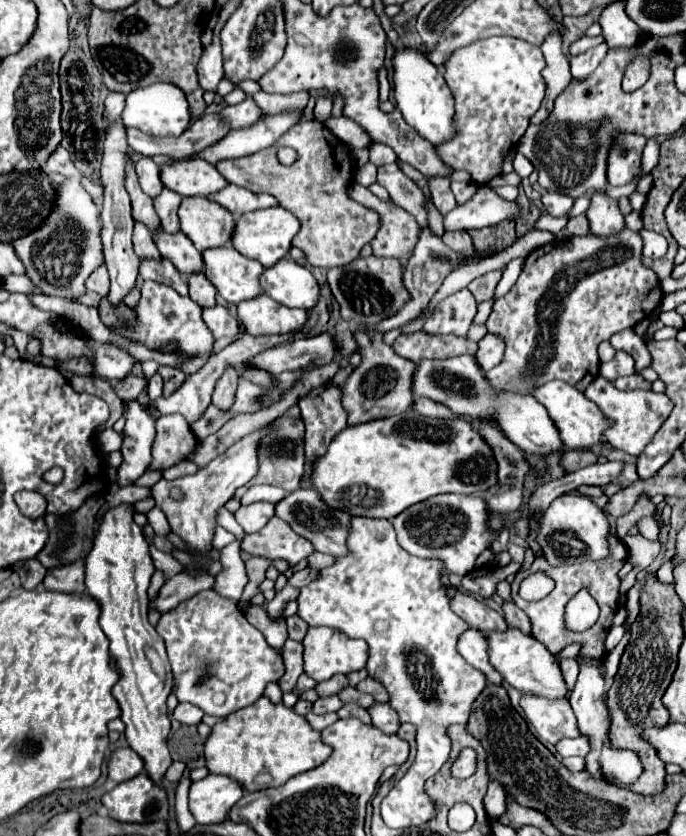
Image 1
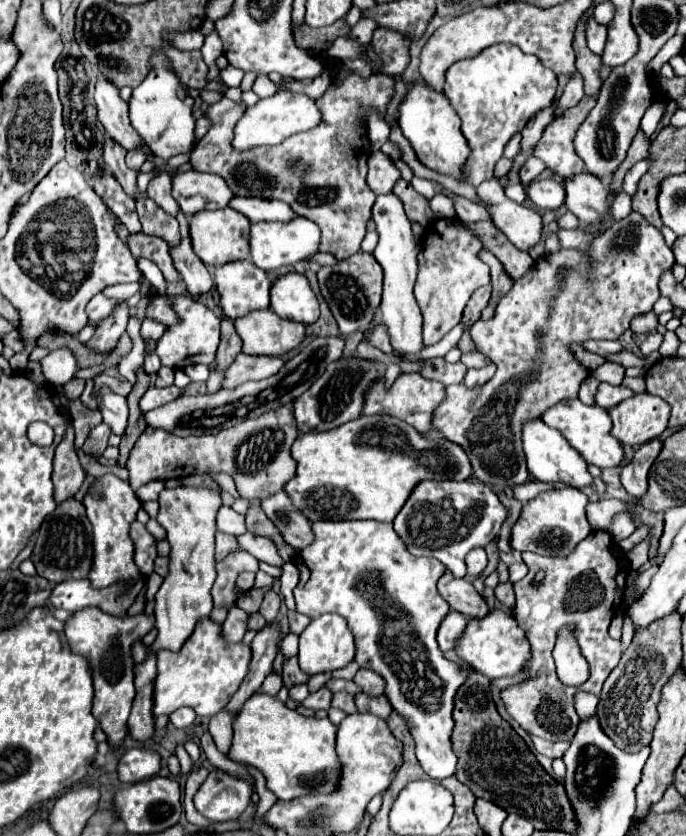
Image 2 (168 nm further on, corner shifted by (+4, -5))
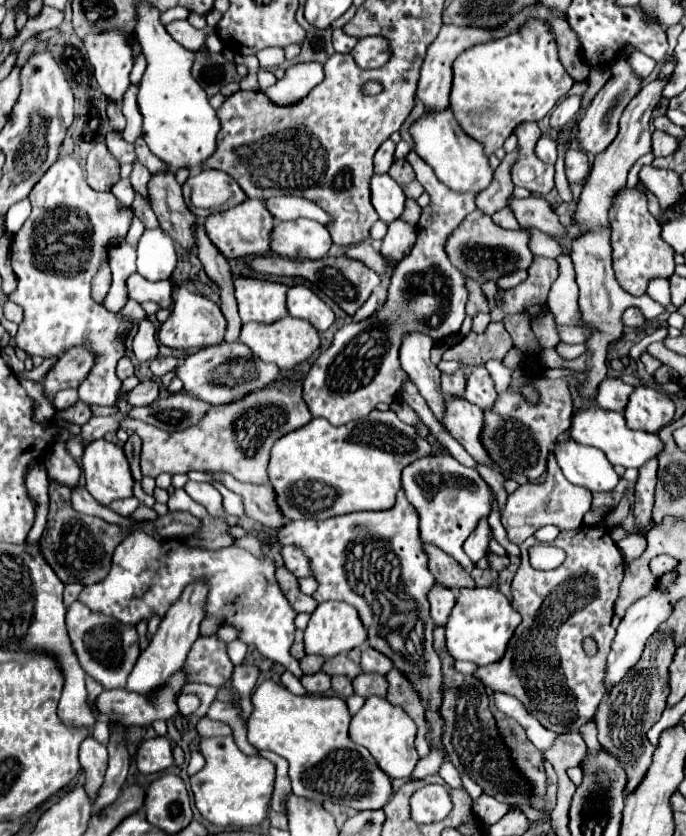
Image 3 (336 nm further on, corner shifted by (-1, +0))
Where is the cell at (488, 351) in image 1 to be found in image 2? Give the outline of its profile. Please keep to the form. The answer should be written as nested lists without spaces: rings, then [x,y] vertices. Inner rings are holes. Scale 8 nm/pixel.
[[[487,365],[485,369],[469,369],[465,375],[465,387],[481,387],[483,383],[487,383],[487,379],[491,379],[495,373],[495,365]]]

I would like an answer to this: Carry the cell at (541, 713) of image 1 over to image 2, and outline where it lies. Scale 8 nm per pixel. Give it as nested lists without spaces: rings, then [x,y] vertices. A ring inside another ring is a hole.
[[[595,531],[587,539],[583,539],[579,547],[575,547],[575,551],[567,557],[523,553],[523,561],[529,567],[529,573],[525,579],[513,583],[513,617],[531,643],[531,659],[527,661],[527,667],[523,667],[523,675],[527,675],[527,679],[519,685],[501,689],[501,701],[505,703],[507,713],[525,731],[537,737],[549,741],[571,741],[579,725],[573,695],[579,691],[599,695],[603,681],[621,659],[621,643],[611,639],[607,633],[613,613],[621,607],[623,587],[629,571],[629,561],[617,547],[619,545],[607,531]],[[539,569],[543,569],[547,575],[539,585],[531,585],[531,577]],[[565,625],[573,625],[573,635],[577,639],[581,655],[587,659],[591,669],[591,677],[579,687],[565,687],[559,681],[551,657],[557,633]]]

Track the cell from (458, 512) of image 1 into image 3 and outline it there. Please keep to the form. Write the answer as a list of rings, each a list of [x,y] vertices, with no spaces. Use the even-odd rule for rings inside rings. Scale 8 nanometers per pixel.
[[[432,456],[420,458],[412,466],[402,470],[402,488],[408,502],[420,516],[420,540],[434,544],[446,554],[450,554],[466,572],[472,572],[474,564],[464,552],[466,538],[476,530],[482,518],[488,518],[492,512],[492,488],[482,480],[474,468],[462,466],[452,456]]]

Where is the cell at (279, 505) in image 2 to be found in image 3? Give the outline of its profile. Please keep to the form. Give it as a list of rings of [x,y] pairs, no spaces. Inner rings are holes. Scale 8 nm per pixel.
[[[214,474],[228,490],[240,494],[244,498],[244,506],[246,506],[246,516],[262,522],[266,528],[270,530],[280,530],[286,526],[286,518],[280,512],[280,506],[276,502],[276,492],[270,484],[244,484],[244,482],[236,482],[230,474]]]

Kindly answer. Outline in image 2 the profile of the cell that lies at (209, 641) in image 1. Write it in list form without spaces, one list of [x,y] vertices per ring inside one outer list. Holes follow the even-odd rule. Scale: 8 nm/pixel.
[[[211,619],[197,623],[193,635],[181,651],[161,651],[157,655],[157,677],[153,683],[153,715],[171,715],[179,707],[191,707],[197,715],[219,713],[247,675],[251,647],[245,643],[229,645],[221,639],[221,625]]]

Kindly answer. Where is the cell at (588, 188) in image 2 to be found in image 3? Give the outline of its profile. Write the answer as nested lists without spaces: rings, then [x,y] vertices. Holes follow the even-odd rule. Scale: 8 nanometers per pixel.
[[[568,150],[566,154],[566,178],[570,184],[584,184],[588,182],[592,164],[588,162],[588,156],[580,150]]]

